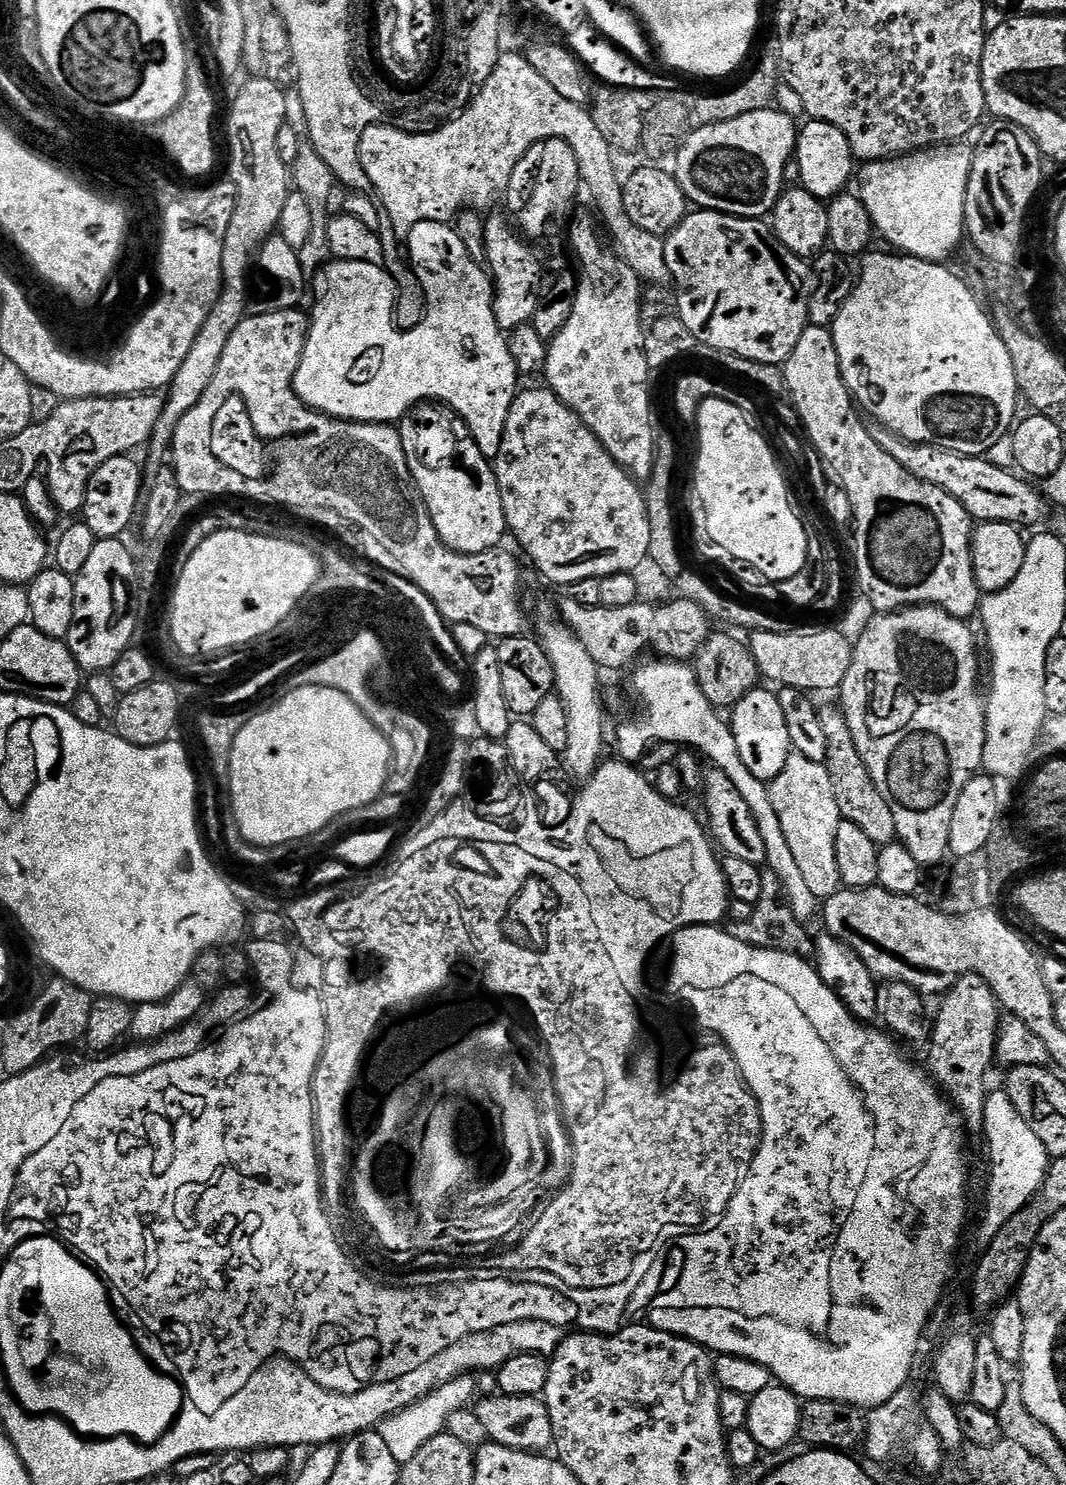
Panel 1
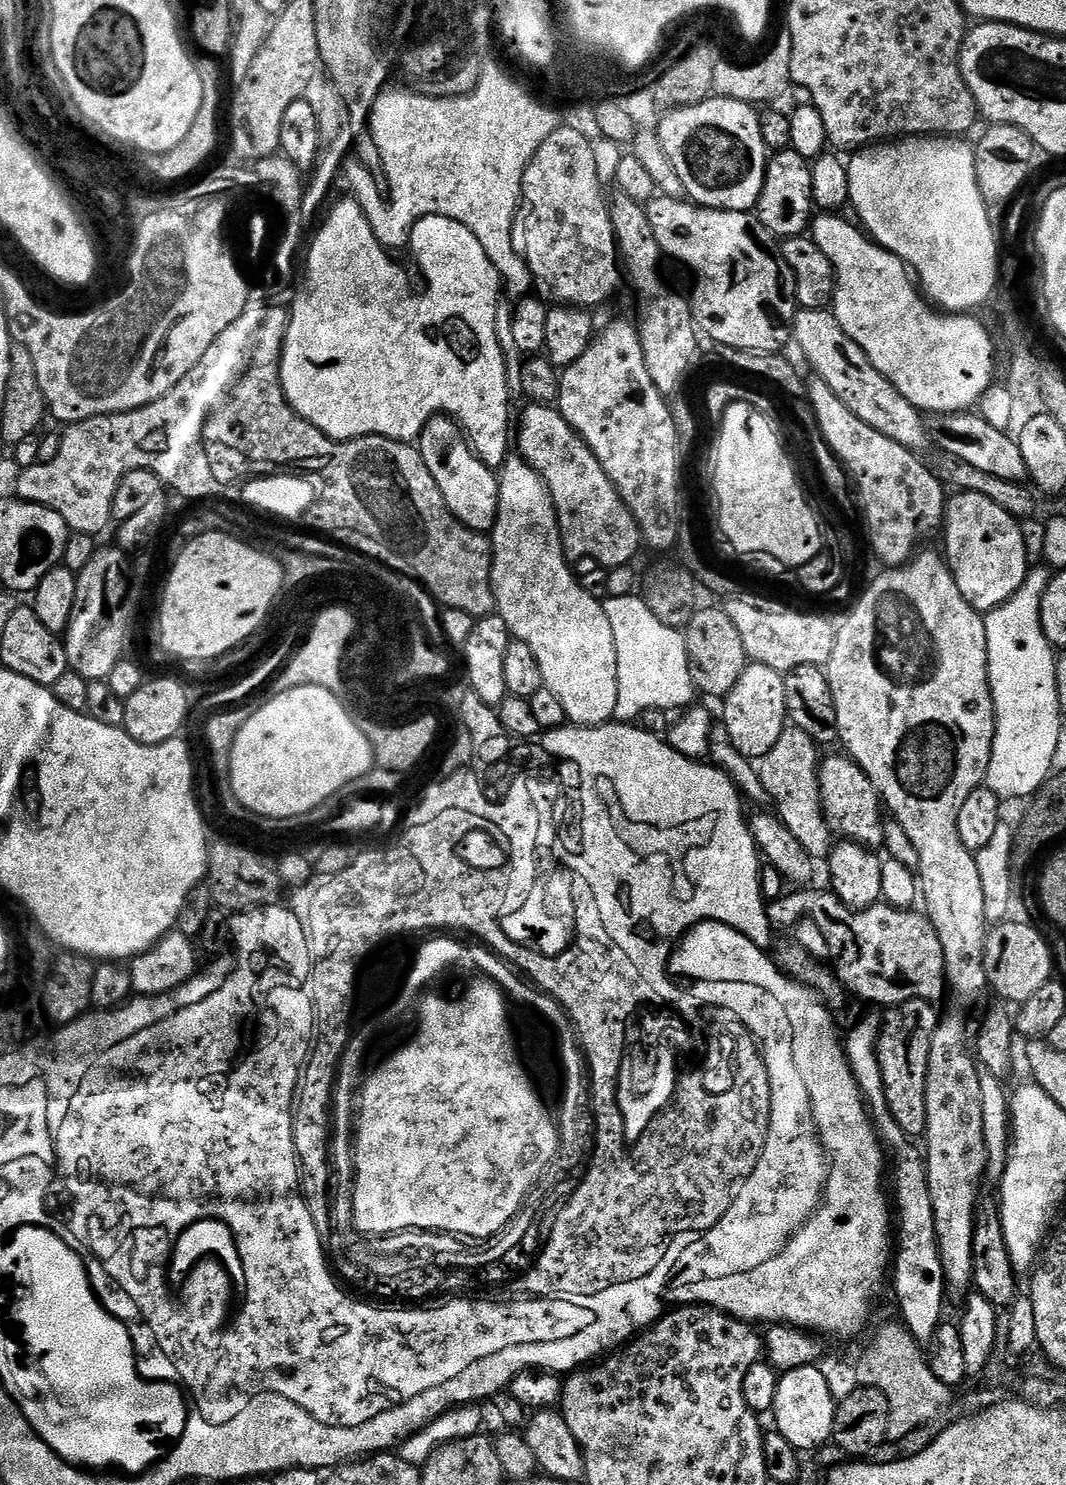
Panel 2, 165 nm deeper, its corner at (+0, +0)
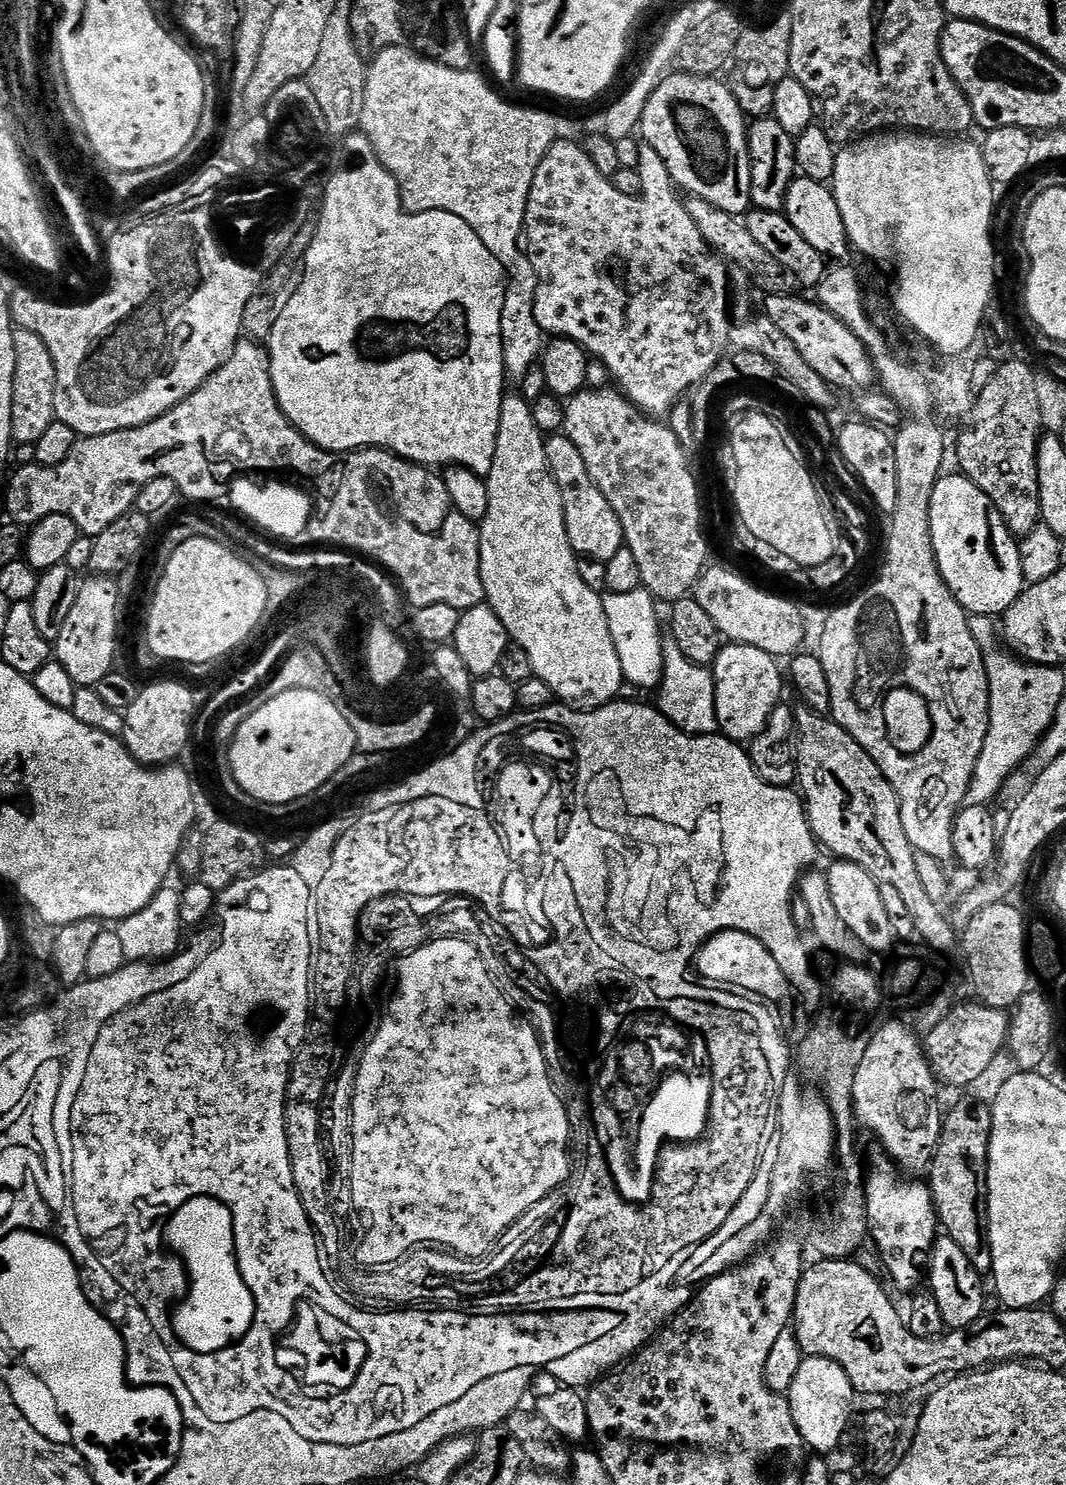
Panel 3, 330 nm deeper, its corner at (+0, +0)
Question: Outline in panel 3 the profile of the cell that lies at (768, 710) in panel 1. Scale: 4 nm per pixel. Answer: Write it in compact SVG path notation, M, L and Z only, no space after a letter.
M728 642L721 647L710 669L714 680L717 726L728 739L751 742L762 734L770 722L770 714L774 714L782 702L783 696L780 695L784 692L784 684L786 688L781 665L779 668L776 664L779 664L777 657L766 654L766 650L758 650L758 646Z

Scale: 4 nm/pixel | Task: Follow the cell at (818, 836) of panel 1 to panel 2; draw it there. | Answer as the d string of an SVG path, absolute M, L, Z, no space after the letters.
M791 726L785 727L782 738L774 742L774 750L758 761L758 771L762 786L770 794L775 815L806 846L806 850L814 858L824 858L834 847L834 833L828 827L824 817L824 807L820 801L820 762L816 756L818 745L802 730Z

